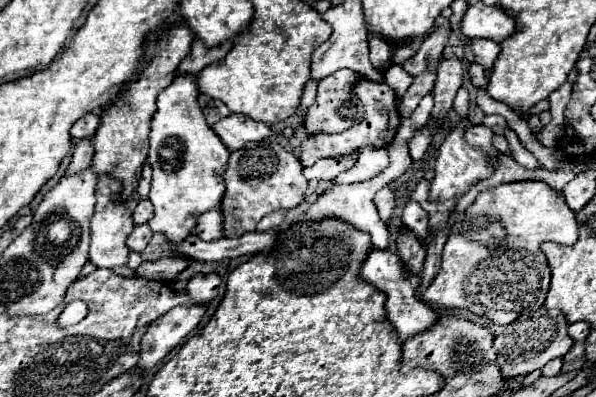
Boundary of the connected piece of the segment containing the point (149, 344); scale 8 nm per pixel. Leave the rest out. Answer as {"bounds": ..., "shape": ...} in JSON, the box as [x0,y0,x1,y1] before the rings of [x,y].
{"bounds":[139,304,207,370],"shape":[[[185,304],[175,306],[173,310],[157,318],[141,340],[139,368],[141,370],[155,368],[189,332],[197,328],[205,310],[207,304]]]}

